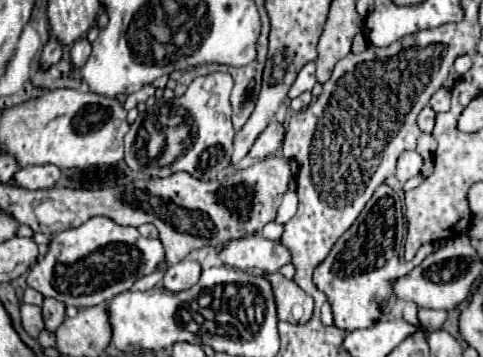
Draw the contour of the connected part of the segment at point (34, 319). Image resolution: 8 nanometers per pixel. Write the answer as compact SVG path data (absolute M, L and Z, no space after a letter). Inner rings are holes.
M22 305L22 325L24 325L28 335L38 337L40 331L44 329L42 307L38 307L38 305Z

